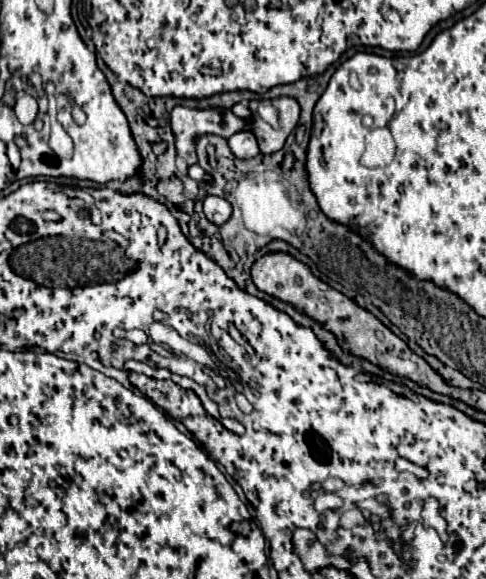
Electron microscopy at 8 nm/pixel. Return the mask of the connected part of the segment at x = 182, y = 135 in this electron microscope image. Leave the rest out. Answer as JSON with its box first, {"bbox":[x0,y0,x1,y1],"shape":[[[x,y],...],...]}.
{"bbox":[171,106,245,166],"shape":[[[175,106],[171,112],[171,128],[175,134],[177,154],[191,166],[191,140],[201,134],[217,134],[229,138],[245,128],[245,122],[227,108],[185,108]]]}

